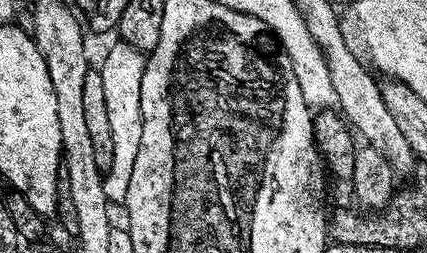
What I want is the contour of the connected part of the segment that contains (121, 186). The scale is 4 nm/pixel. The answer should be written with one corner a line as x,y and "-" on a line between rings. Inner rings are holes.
120,41
105,55
105,64
99,67
105,79
107,97
107,118
111,120
113,138
113,163
104,172
105,192
110,204
124,204
127,189
131,185
131,169
135,169
135,157
143,137
143,117
141,116
141,82
145,72
146,56
131,45

